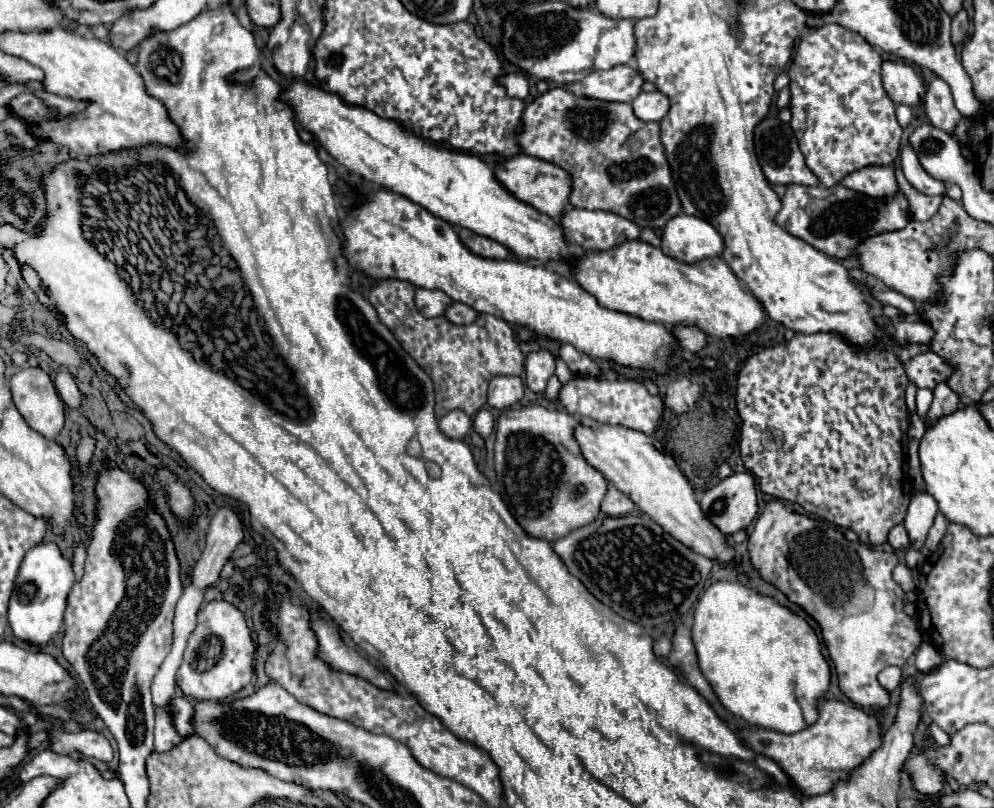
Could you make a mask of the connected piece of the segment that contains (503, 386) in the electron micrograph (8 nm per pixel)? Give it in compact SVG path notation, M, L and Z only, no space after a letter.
M495 376L489 382L487 404L491 408L504 410L523 398L523 380L519 376Z

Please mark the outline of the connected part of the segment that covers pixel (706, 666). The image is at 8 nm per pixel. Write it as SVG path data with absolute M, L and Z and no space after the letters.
M741 582L711 584L695 608L693 642L703 676L733 716L785 734L817 722L817 702L831 682L829 664L807 620L771 596L757 594Z

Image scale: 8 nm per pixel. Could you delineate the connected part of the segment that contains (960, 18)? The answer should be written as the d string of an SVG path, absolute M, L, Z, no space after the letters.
M961 10L955 18L953 18L953 24L951 24L951 42L957 46L963 42L963 38L967 36L967 28L969 28L969 18L967 18L967 12Z

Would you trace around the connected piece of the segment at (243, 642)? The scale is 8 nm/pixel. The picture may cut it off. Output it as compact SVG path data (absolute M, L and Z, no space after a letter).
M213 600L197 614L197 626L189 636L183 664L177 670L177 686L195 700L223 700L251 682L253 654L251 630L243 614L229 602Z

